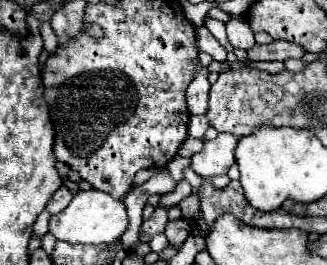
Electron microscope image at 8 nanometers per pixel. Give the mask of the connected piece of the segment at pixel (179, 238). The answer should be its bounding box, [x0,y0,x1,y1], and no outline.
[165,219,189,249]

